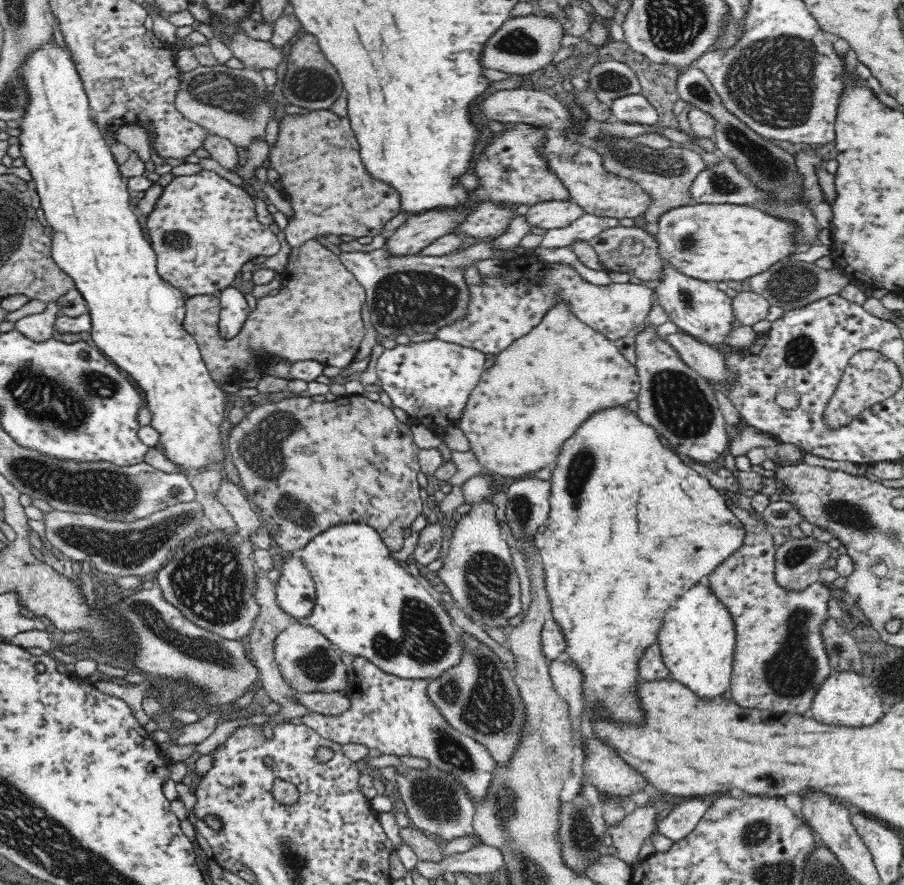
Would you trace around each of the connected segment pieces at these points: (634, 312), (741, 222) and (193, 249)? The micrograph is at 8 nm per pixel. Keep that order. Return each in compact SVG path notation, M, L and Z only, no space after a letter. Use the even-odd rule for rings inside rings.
M534 254L502 259L502 271L497 275L478 273L481 284L467 284L469 301L464 314L454 322L436 328L436 339L496 354L540 324L553 306L566 303L570 312L584 324L615 341L631 335L639 324L647 321L652 306L653 290L648 286L631 283L596 286L582 279L571 264L546 262Z
M695 203L666 212L658 222L660 230L654 236L659 242L659 255L677 271L697 280L717 284L728 281L744 281L751 276L766 272L773 264L800 252L795 234L798 223L768 215L761 206L744 204Z
M202 170L194 176L175 177L162 192L154 211L148 216L148 236L157 254L157 271L172 286L190 297L224 291L246 262L256 256L273 257L280 252L280 242L268 225L257 220L255 200L242 188L218 174Z

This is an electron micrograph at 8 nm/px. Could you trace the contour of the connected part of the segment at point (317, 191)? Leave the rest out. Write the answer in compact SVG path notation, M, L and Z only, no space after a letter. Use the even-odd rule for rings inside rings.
M331 109L310 111L305 115L287 115L279 124L278 141L270 152L272 169L280 175L278 186L286 193L294 209L294 218L285 228L285 239L291 247L302 246L316 236L335 234L354 238L380 235L385 225L402 212L400 195L392 185L374 179L362 163L360 143L352 130L350 119L333 113Z

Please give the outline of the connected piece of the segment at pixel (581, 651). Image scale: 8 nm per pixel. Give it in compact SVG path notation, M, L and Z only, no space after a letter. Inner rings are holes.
M624 404L602 408L588 416L575 433L562 444L560 454L551 467L552 477L550 479L550 494L548 496L550 512L545 524L545 544L539 550L540 561L545 570L545 587L551 602L552 618L560 625L560 629L562 629L566 641L568 641L568 648L566 648L564 658L574 661L578 667L582 668L586 710L592 709L595 705L596 707L602 707L609 714L609 718L619 720L620 722L640 722L642 716L644 716L644 712L640 710L640 704L638 704L638 700L634 696L634 688L640 682L638 666L636 664L643 656L642 652L647 650L650 644L657 642L656 634L660 632L665 612L671 607L672 603L679 599L679 596L683 595L682 588L686 588L687 591L702 576L708 576L728 556L734 554L740 548L742 542L744 542L744 527L742 527L742 523L736 518L736 515L728 509L727 500L722 495L722 492L712 487L708 478L701 476L690 465L686 465L680 459L679 453L668 449L668 447L662 444L662 440L660 440L658 435L659 433L656 432L652 425L644 423L644 420L640 420L636 411L630 411ZM694 550L698 552L696 556L700 556L700 566L682 568L682 566L688 564L686 558Z

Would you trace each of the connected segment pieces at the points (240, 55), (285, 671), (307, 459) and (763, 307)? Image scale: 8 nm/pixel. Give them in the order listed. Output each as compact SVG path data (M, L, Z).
M236 33L229 42L229 47L234 52L233 56L238 58L246 69L275 70L286 58L282 46L274 46L271 41L256 40L247 34Z
M296 622L289 625L284 632L280 633L276 638L276 644L274 644L275 662L279 667L280 673L287 680L293 690L297 693L308 693L308 692L340 692L344 691L347 684L350 683L351 673L347 670L340 658L340 652L336 650L333 644L323 636L322 633L318 632L316 628Z
M346 394L324 402L295 396L258 406L233 428L228 442L247 499L267 524L269 536L284 550L294 553L326 528L344 520L359 520L376 528L384 544L396 552L402 548L404 530L422 514L421 488L416 481L420 449L412 435L410 425L402 424L379 400Z
M740 292L732 298L732 315L736 322L744 326L752 326L766 318L770 303L754 292Z

